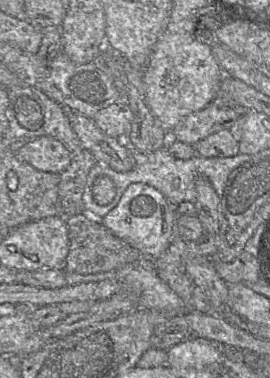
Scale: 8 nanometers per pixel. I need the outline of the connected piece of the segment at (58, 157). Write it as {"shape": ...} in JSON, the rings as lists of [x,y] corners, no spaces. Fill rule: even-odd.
{"shape":[[[41,136],[21,147],[16,156],[19,160],[43,172],[60,174],[72,160],[71,153],[54,137]]]}

